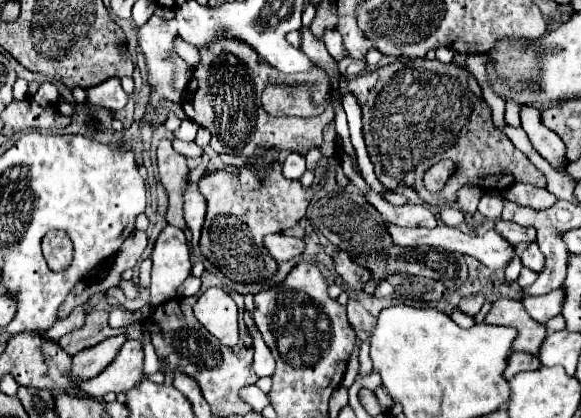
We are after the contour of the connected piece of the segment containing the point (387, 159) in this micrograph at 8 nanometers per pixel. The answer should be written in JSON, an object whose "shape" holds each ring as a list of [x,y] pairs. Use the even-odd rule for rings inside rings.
{"shape":[[[419,59],[407,65],[393,63],[379,67],[367,75],[349,79],[349,83],[363,107],[363,135],[369,157],[375,163],[375,175],[385,187],[397,189],[407,185],[429,205],[445,205],[445,201],[451,205],[463,185],[483,187],[483,179],[487,189],[505,189],[517,181],[545,187],[543,173],[503,131],[493,127],[491,109],[467,89],[467,77],[461,67]],[[391,97],[393,105],[389,103]],[[445,159],[459,165],[457,181],[449,181],[445,191],[431,193],[423,185],[423,173]]]}

